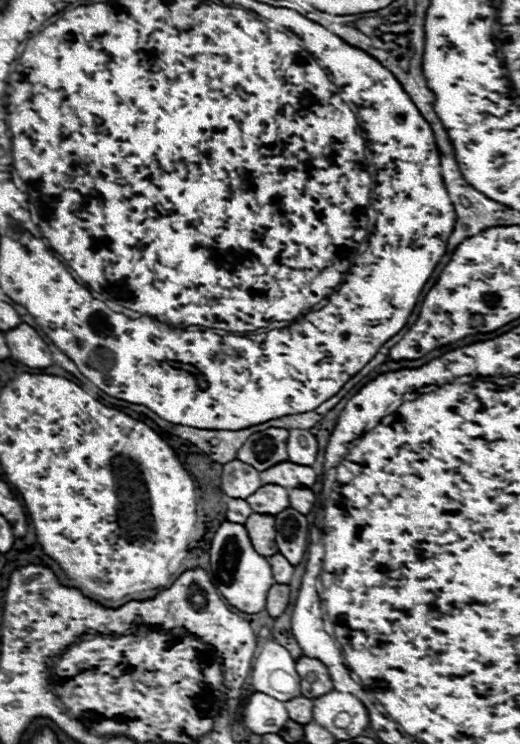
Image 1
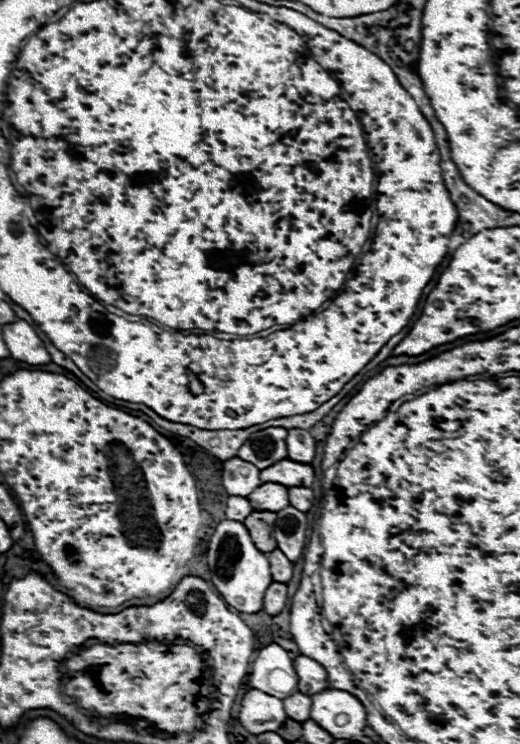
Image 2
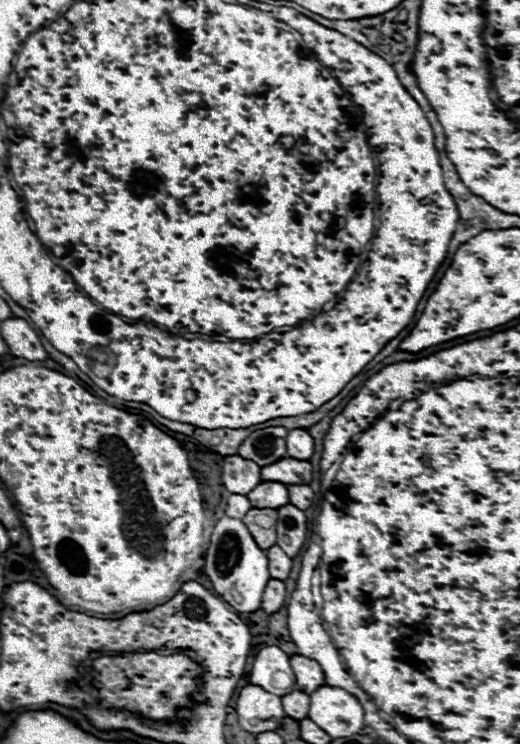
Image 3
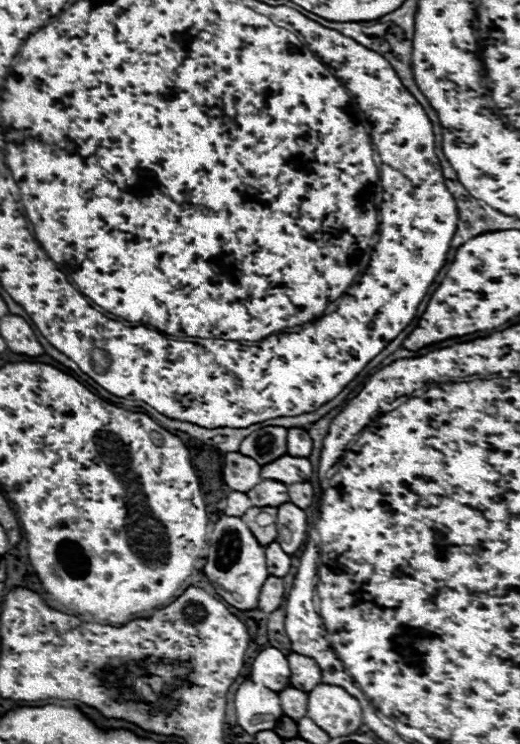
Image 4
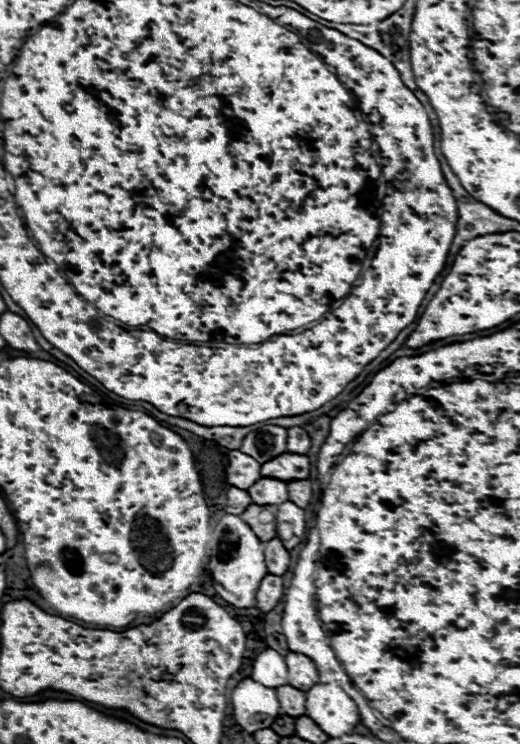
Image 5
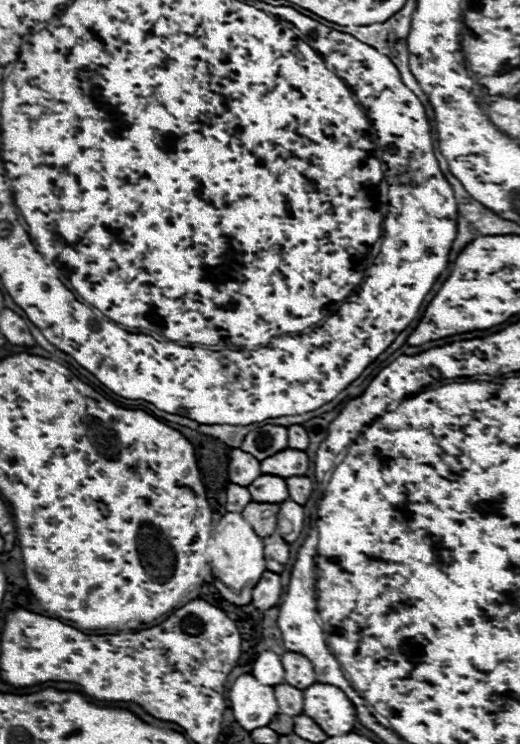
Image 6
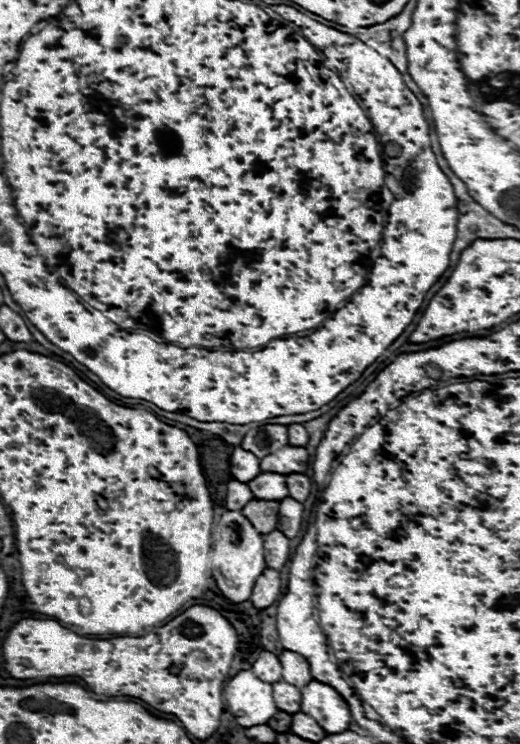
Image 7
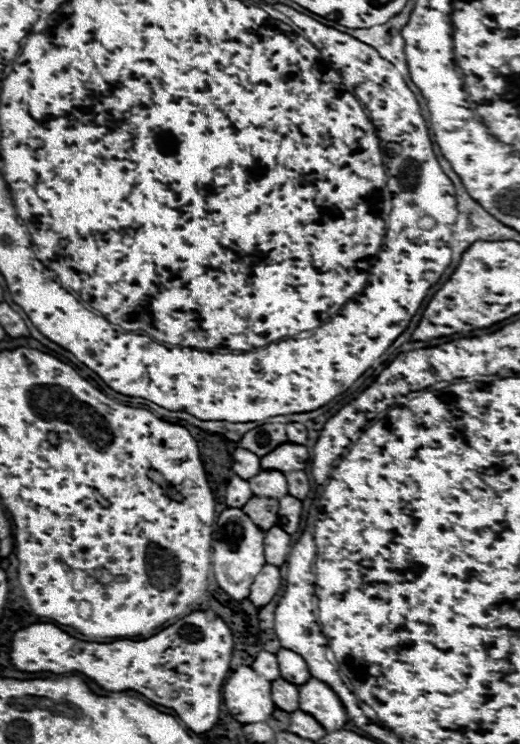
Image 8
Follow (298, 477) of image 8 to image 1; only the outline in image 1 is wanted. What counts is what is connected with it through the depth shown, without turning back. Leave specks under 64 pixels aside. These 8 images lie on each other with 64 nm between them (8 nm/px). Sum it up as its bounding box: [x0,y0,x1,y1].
[288,488,314,514]

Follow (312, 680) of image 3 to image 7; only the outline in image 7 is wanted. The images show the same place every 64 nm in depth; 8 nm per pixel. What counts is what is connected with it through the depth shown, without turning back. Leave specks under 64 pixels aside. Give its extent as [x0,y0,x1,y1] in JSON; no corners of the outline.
[278,650,314,688]

